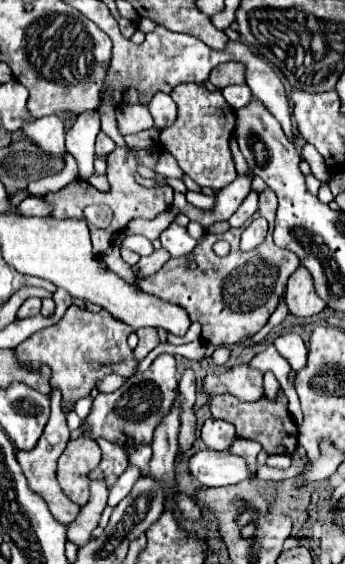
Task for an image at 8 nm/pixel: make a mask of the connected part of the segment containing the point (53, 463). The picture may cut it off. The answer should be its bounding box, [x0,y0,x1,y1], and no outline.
[17,388,79,524]

